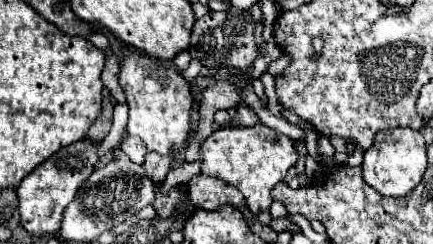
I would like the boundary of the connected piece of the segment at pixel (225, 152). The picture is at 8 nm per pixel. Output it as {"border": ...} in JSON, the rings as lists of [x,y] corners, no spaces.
{"border":[[[262,122],[252,128],[218,128],[202,142],[202,174],[210,178],[220,178],[226,184],[238,188],[252,214],[268,210],[272,204],[270,190],[284,180],[290,166],[296,164],[298,154],[294,140],[270,130]]]}

